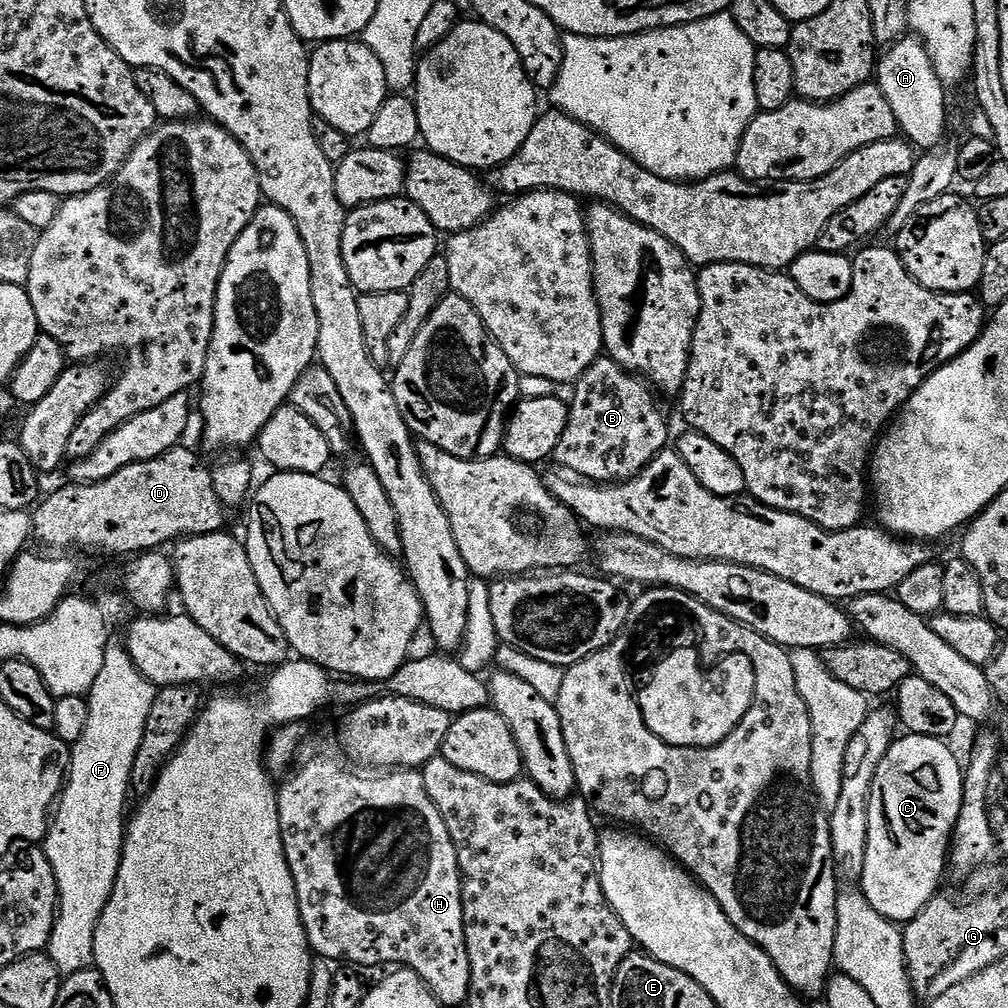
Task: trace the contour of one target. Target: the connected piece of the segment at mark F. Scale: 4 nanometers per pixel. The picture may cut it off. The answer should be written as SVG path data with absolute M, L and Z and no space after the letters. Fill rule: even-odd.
M116 638L109 639L106 646L106 658L102 671L98 673L98 678L94 678L94 686L88 691L86 697L90 706L90 718L86 722L86 730L82 733L82 738L78 738L78 742L71 745L70 759L68 761L68 775L64 781L64 791L60 794L60 799L54 809L54 815L51 817L48 826L48 835L42 841L42 850L46 854L46 858L50 862L50 866L54 870L54 878L58 882L58 890L60 891L60 907L56 909L56 925L52 931L52 937L46 949L46 955L52 959L54 966L58 966L61 977L73 976L82 970L93 967L94 964L94 934L98 922L102 918L102 914L106 910L106 902L110 902L110 894L114 890L114 882L118 878L118 866L122 858L122 850L124 849L124 834L126 831L126 812L124 816L124 807L128 804L128 796L130 797L130 789L132 787L132 771L134 770L134 758L138 758L138 746L142 746L142 734L146 734L146 718L150 718L150 710L154 710L154 698L158 689L156 685L151 684L145 676L132 664L129 649L123 643L121 645Z

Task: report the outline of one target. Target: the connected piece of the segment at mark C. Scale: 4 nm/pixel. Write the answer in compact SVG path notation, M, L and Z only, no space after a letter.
M901 735L892 741L886 758L882 758L882 762L878 766L878 774L874 774L874 786L870 794L870 830L868 831L868 845L866 846L866 866L858 884L864 896L870 902L870 906L874 910L878 910L878 914L882 914L893 922L913 920L926 906L926 902L930 902L930 898L937 895L939 888L936 887L939 886L940 879L944 876L944 864L946 868L950 860L952 833L956 831L958 814L964 805L964 768L962 767L962 760L960 764L959 758L946 745L947 743L944 740L935 740L929 736Z

